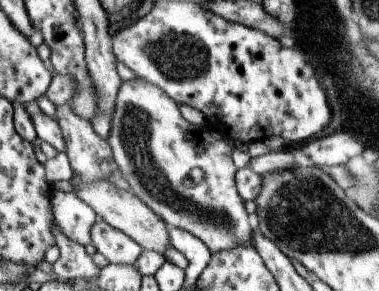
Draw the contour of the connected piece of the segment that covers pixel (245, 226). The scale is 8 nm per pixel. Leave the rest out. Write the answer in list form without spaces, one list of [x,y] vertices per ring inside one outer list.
[[[136,78],[120,85],[117,94],[111,132],[107,141],[113,150],[114,162],[122,176],[130,184],[132,191],[146,206],[159,216],[168,226],[191,232],[206,244],[212,254],[232,250],[236,246],[252,246],[252,236],[256,228],[255,220],[244,208],[245,201],[238,192],[235,176],[236,165],[232,160],[232,145],[227,141],[209,137],[208,123],[191,125],[182,117],[179,105],[159,86]]]

